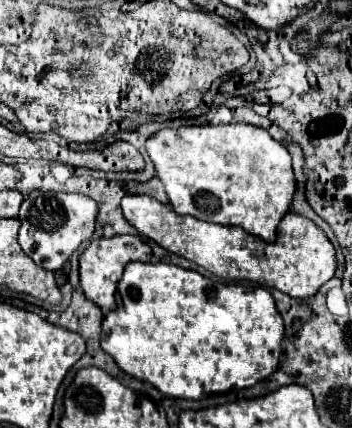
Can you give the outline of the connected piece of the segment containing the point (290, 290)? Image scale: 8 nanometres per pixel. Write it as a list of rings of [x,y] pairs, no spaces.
[[[147,194],[123,196],[121,210],[125,220],[139,234],[157,242],[165,250],[203,266],[223,280],[251,280],[269,288],[277,288],[293,298],[309,298],[315,296],[317,290],[335,274],[333,244],[319,226],[295,212],[287,212],[283,216],[281,226],[277,226],[275,242],[265,242],[239,226],[211,224],[193,216],[175,214],[169,204],[163,204]]]

